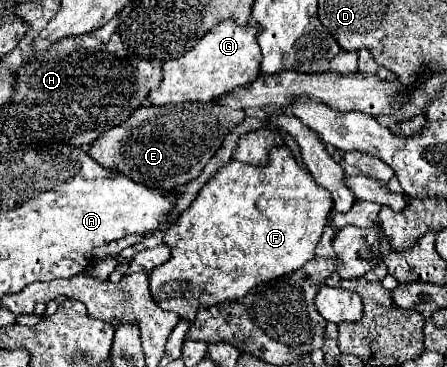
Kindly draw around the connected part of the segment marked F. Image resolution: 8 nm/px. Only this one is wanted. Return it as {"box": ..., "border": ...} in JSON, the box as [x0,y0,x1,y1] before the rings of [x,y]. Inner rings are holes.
{"box":[149,146,333,320],"border":[[[279,146],[275,150],[271,150],[269,154],[269,164],[259,168],[259,166],[249,166],[249,164],[243,164],[243,162],[237,162],[237,160],[231,160],[227,166],[221,166],[217,170],[217,174],[201,188],[201,192],[197,194],[197,198],[191,202],[191,206],[179,216],[179,220],[175,224],[169,226],[169,230],[165,232],[165,244],[171,248],[171,260],[157,266],[155,270],[151,270],[149,274],[149,290],[151,290],[151,296],[153,300],[163,308],[163,310],[171,310],[175,314],[179,314],[181,318],[185,320],[195,320],[195,312],[199,306],[211,306],[211,304],[223,304],[223,302],[233,302],[233,300],[243,300],[243,296],[259,286],[261,282],[271,282],[271,280],[277,280],[285,274],[291,274],[295,270],[299,270],[301,266],[305,266],[307,262],[311,262],[315,258],[315,246],[321,238],[321,232],[327,224],[327,214],[329,210],[333,208],[333,202],[331,202],[331,194],[327,194],[325,188],[321,188],[319,184],[313,182],[311,174],[307,174],[303,168],[297,166],[293,154],[289,152],[287,146]]]}

